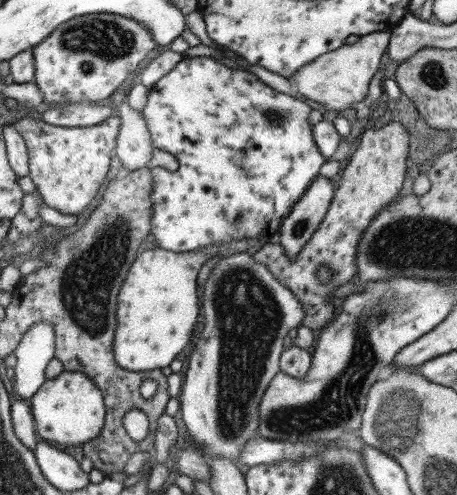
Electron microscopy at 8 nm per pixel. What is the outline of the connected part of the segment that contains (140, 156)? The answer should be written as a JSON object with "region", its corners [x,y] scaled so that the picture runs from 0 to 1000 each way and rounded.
{"region":[[[269,194],[263,196],[260,218],[252,232],[263,248],[249,313],[280,347],[322,337],[322,329],[330,323],[335,293],[309,224],[282,216],[278,198]]]}

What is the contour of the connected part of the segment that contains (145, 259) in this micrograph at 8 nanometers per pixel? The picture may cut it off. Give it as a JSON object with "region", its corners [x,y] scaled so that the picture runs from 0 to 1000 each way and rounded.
{"region":[[[510,485],[492,505],[444,501],[409,509],[374,509],[361,503],[317,503],[291,525],[269,578],[256,594],[252,675],[247,675],[247,723],[260,743],[287,752],[313,752],[361,743],[405,703],[418,679],[435,626],[435,598],[427,590],[427,566],[444,529],[457,521],[510,505],[556,507],[582,487]]]}

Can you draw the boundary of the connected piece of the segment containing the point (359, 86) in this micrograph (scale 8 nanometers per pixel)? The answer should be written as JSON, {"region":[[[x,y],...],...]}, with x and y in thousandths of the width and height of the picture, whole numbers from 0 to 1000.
{"region":[[[849,63],[816,65],[790,71],[781,83],[764,91],[746,91],[733,101],[711,105],[663,129],[650,143],[637,147],[632,166],[639,178],[659,190],[665,202],[683,202],[702,210],[711,222],[755,222],[766,210],[790,206],[803,190],[803,174],[816,149],[829,137],[834,109],[845,105],[853,67]]]}

